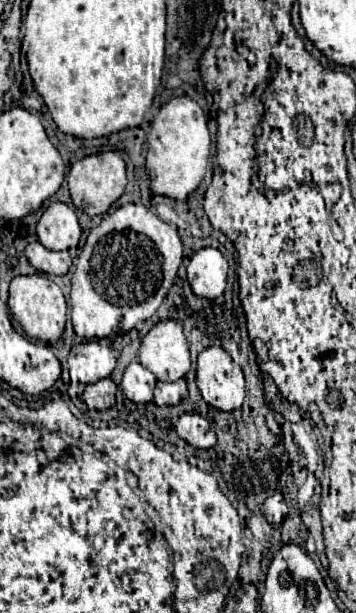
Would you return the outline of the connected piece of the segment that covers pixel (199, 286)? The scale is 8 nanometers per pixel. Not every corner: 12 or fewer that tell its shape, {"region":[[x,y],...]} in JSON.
{"region":[[216,248],[198,250],[188,264],[192,292],[218,298],[228,262]]}

